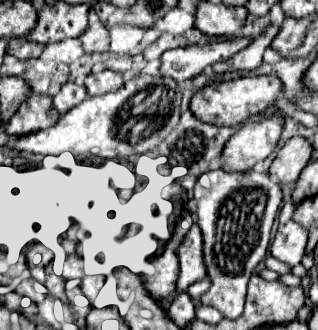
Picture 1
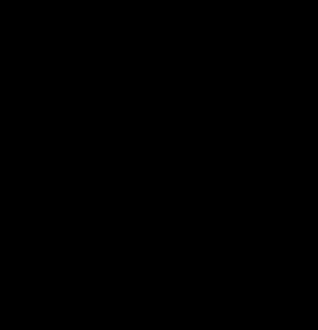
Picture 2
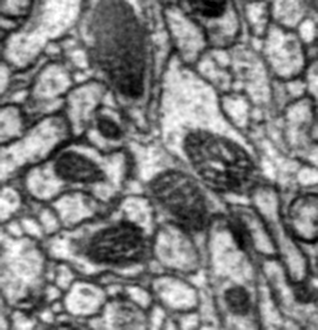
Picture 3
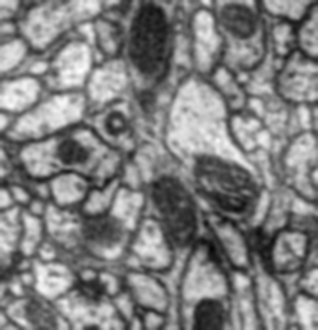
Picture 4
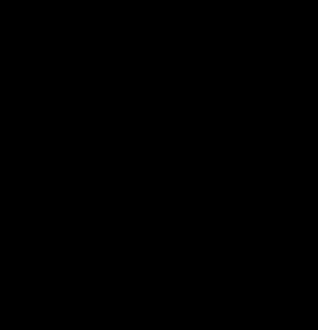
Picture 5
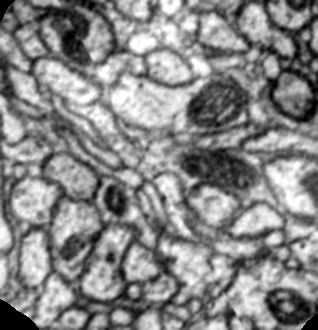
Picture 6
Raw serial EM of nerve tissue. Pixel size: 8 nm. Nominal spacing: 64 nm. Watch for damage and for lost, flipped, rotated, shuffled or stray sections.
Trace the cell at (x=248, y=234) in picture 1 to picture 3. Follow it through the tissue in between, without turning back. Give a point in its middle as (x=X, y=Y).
(x=120, y=244)

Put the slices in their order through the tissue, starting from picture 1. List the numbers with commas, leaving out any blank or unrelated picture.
1, 3, 4, 6

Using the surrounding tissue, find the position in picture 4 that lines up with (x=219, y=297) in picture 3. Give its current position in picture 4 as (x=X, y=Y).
(x=189, y=306)

